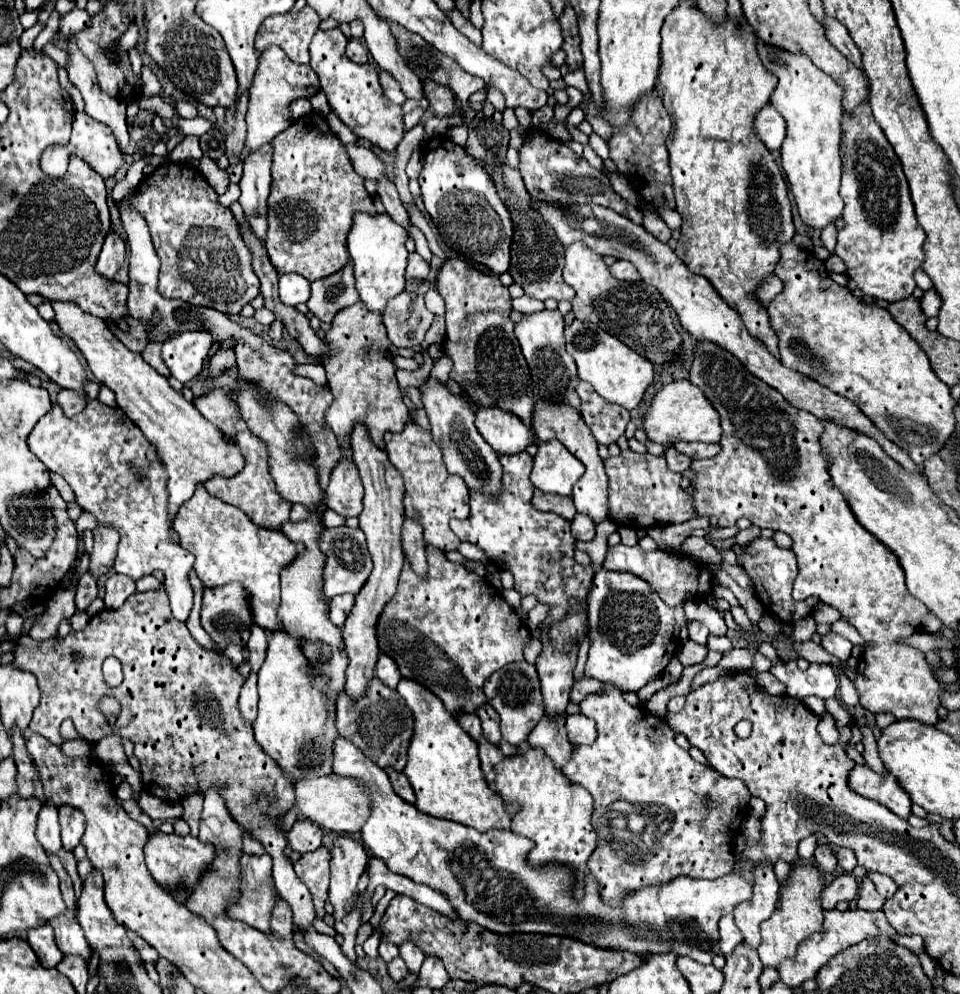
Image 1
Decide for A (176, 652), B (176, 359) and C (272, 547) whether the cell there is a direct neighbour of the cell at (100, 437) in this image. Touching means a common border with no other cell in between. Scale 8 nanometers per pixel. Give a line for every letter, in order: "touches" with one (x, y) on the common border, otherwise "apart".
A: touches (170, 608)
B: apart
C: touches (189, 552)

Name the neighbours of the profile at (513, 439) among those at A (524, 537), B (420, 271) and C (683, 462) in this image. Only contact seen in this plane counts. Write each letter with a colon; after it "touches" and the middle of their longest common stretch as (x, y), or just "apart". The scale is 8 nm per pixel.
A: touches (512, 454)
B: apart
C: apart

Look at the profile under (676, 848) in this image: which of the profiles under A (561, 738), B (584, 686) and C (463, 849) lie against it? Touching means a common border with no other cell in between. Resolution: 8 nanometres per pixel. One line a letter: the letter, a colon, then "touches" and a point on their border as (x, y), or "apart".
A: touches (570, 758)
B: touches (594, 692)
C: touches (650, 886)

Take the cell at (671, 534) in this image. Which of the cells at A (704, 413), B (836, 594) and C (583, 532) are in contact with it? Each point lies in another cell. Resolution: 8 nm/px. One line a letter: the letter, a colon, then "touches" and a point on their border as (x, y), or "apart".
A: apart
B: touches (704, 515)
C: apart

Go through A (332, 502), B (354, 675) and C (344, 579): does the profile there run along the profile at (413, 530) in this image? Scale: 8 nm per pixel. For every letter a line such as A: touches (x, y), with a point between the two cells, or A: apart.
A: apart
B: touches (401, 539)
C: apart

